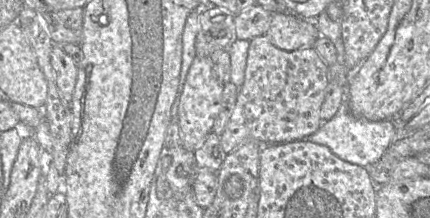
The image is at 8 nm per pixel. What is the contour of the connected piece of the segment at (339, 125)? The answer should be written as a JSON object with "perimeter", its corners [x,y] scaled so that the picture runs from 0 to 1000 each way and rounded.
{"perimeter":[[[802,450],[786,514],[767,550],[749,560],[742,592],[709,638],[760,670],[800,739],[856,766],[898,702],[923,624],[926,578],[914,550],[858,555],[828,537],[814,509]]]}

